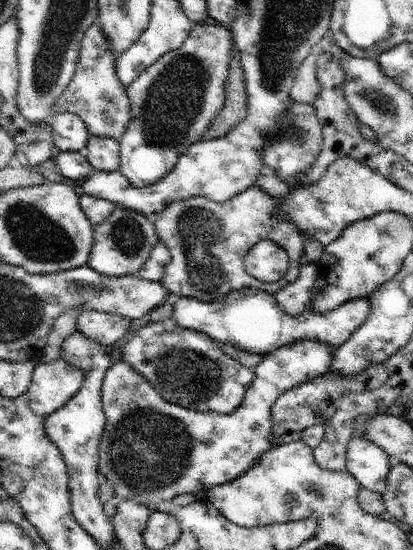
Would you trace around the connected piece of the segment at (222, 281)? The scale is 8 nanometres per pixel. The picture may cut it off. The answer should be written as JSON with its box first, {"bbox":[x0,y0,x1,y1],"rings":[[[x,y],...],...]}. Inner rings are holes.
{"bbox":[153,185,305,303],"rings":[[[254,185],[225,203],[215,203],[204,197],[196,197],[166,207],[159,215],[153,218],[157,237],[169,248],[171,254],[170,262],[165,268],[166,274],[160,282],[171,292],[175,299],[190,297],[206,303],[221,301],[228,293],[239,291],[240,289],[260,289],[275,295],[279,290],[292,284],[294,279],[298,278],[300,256],[305,254],[303,236],[295,228],[293,222],[289,221],[280,212],[280,207],[282,206],[280,197],[272,196],[263,188]],[[262,239],[273,240],[275,243],[280,244],[289,256],[288,272],[280,280],[272,284],[255,279],[245,269],[245,256]]]}

